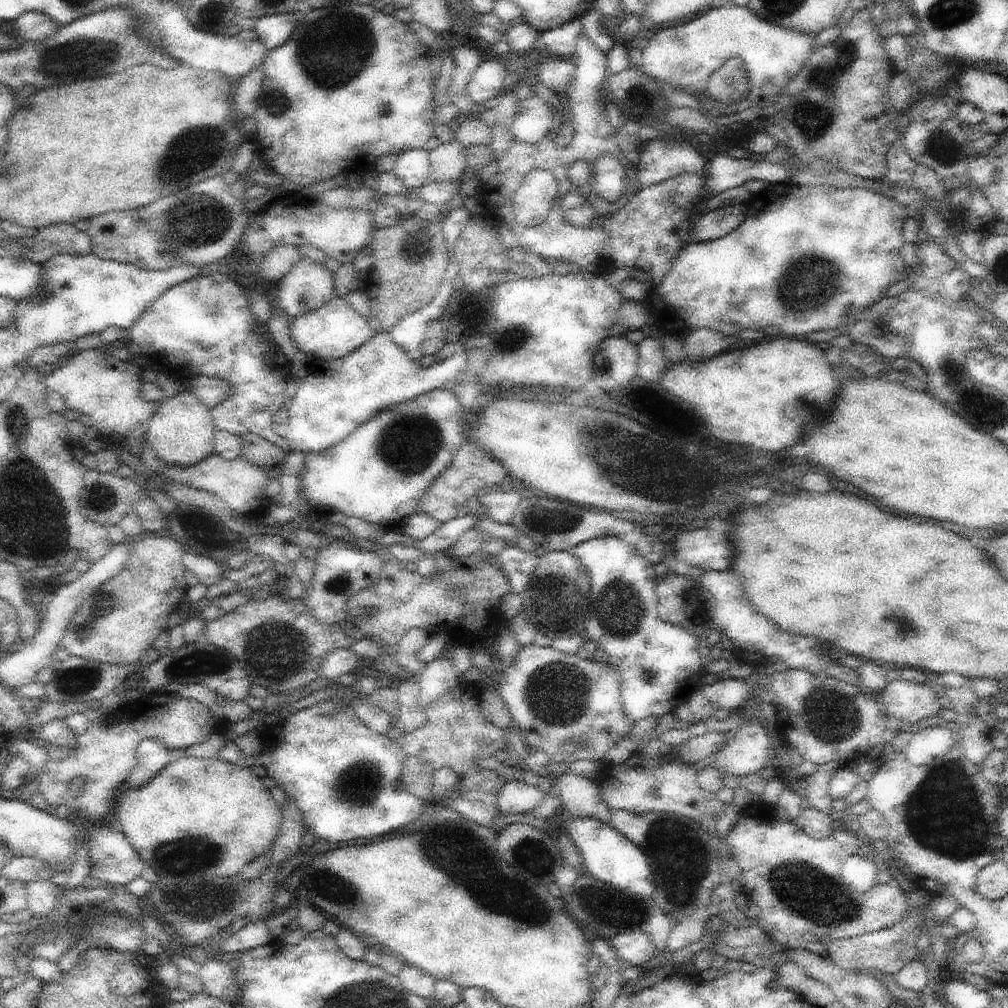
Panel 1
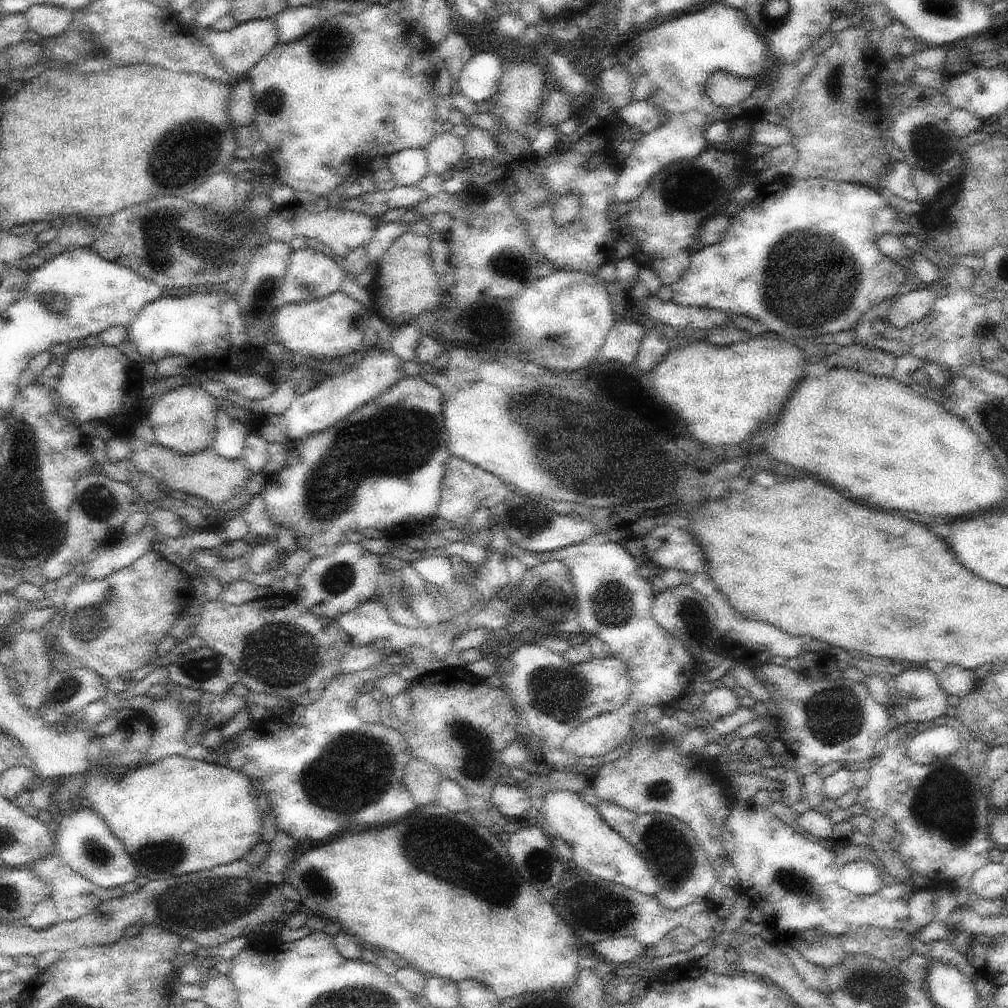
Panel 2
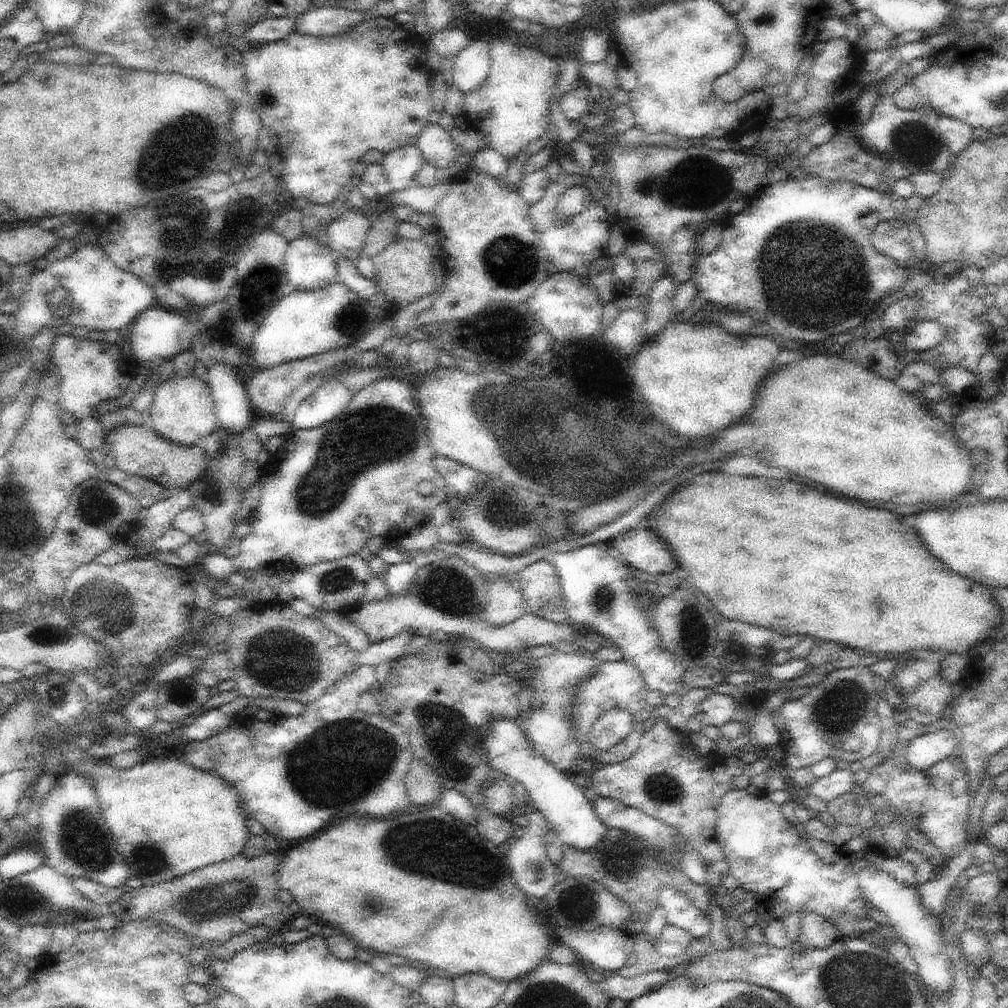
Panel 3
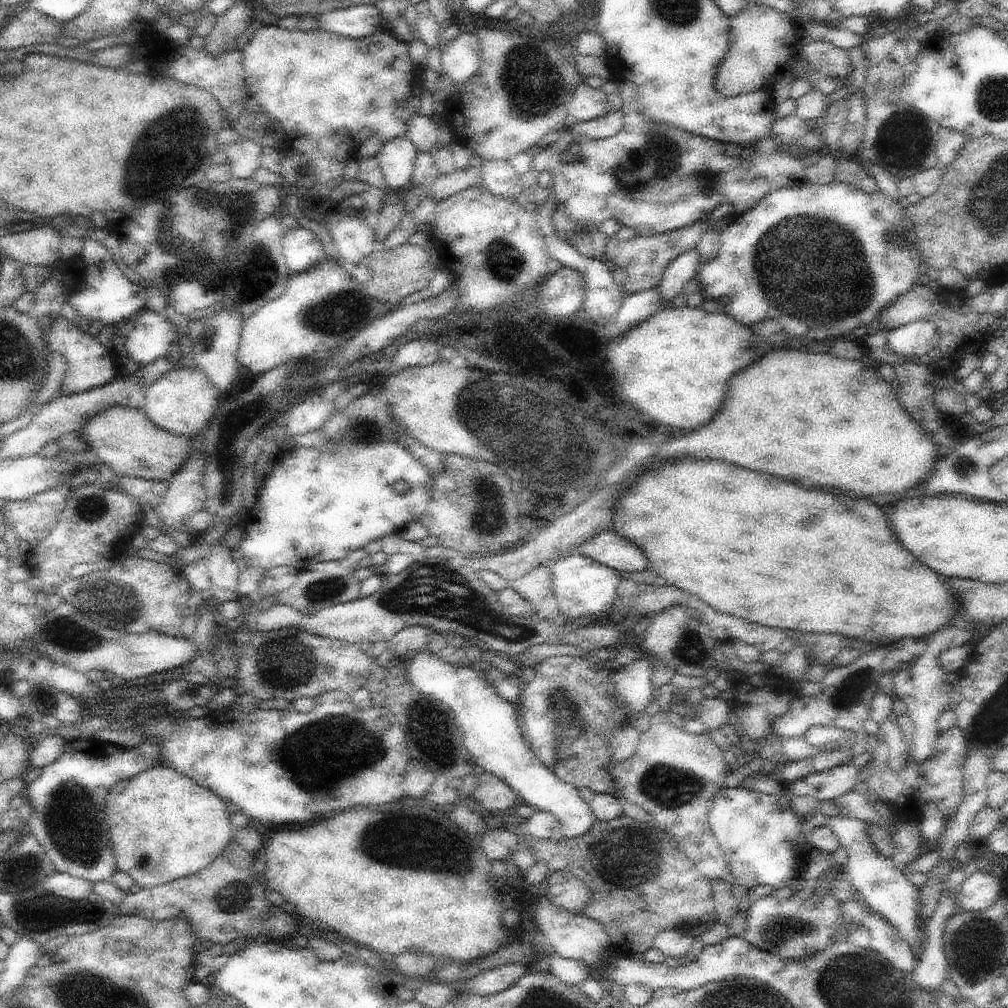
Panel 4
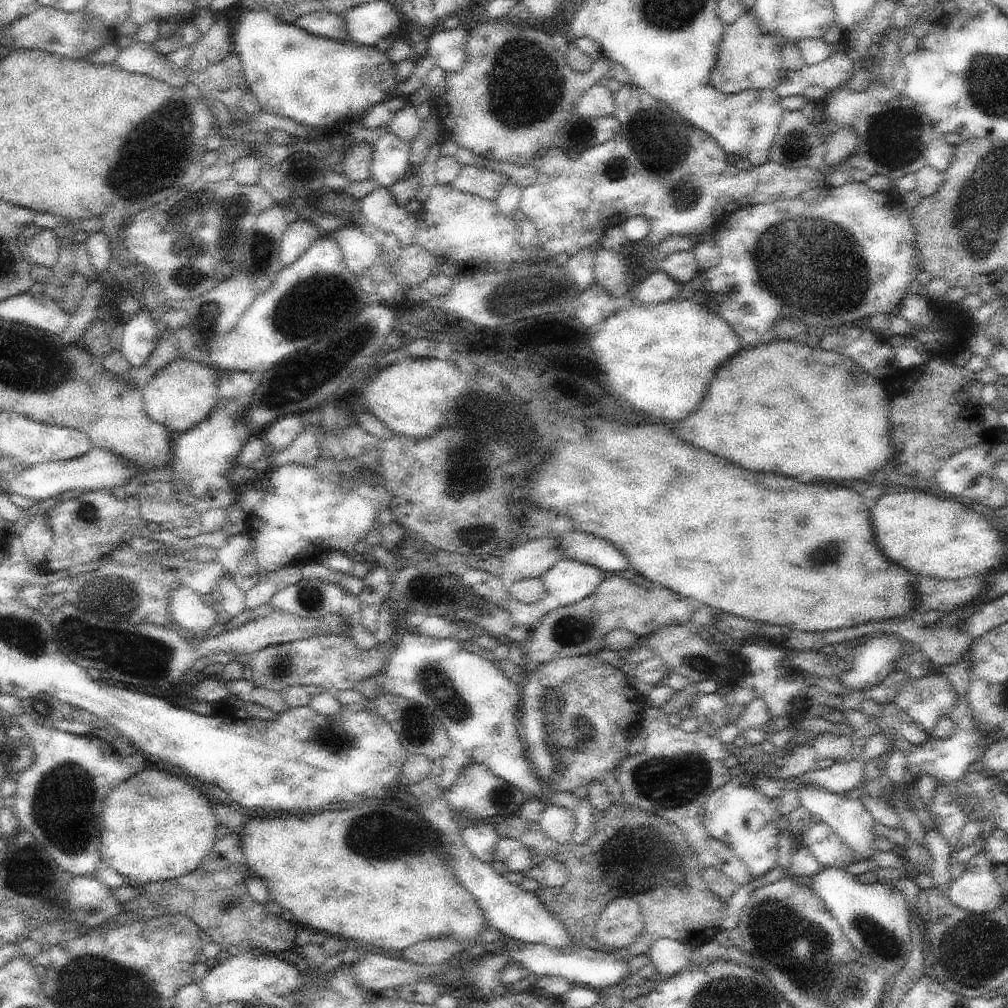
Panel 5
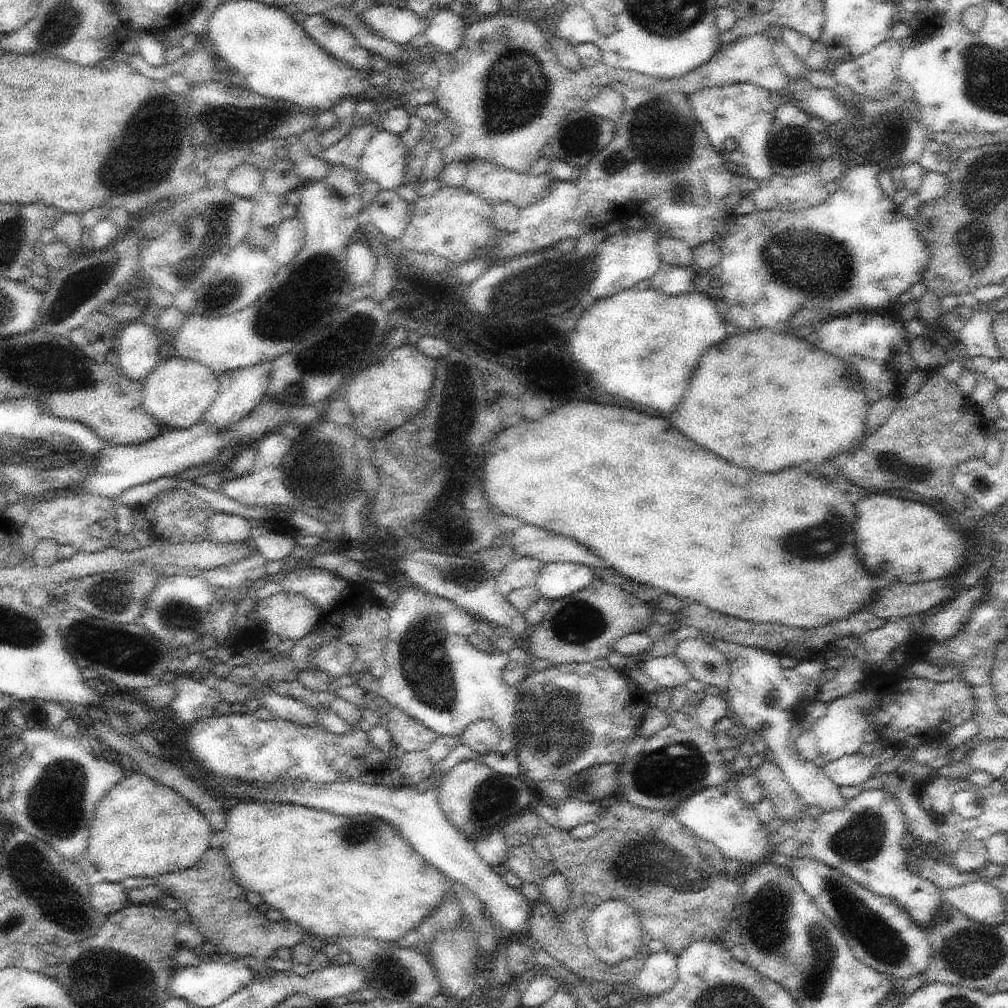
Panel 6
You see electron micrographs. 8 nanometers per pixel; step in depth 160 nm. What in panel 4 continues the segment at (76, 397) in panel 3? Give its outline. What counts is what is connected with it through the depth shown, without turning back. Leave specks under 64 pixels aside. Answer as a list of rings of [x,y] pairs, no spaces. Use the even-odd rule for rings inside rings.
[[[56,315],[49,324],[49,349],[59,352],[67,360],[67,369],[61,385],[62,394],[77,395],[111,383],[120,374],[119,364],[97,338],[82,331],[63,315]]]

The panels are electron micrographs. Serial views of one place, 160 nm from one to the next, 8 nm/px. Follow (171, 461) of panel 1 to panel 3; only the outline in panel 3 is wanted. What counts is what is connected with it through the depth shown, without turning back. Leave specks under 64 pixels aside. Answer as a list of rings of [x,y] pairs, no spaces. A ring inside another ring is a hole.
[[[194,374],[175,375],[174,378],[163,381],[155,389],[148,413],[156,432],[172,442],[186,446],[196,445],[196,442],[209,437],[219,425],[209,384]]]

